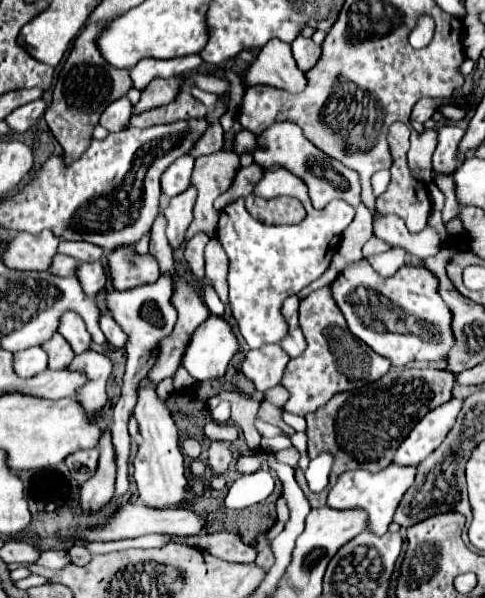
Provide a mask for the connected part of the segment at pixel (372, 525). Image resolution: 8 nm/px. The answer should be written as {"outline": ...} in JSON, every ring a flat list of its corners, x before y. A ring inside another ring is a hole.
{"outline":[[390,463,386,469,378,473,370,473,364,469,354,469,348,473,342,473,336,481,336,485,328,493,328,505,334,509,352,509,352,507,362,507,368,511,368,529,374,531,376,535,384,535,388,531,388,525,392,521,392,515,404,497,404,493,414,485,416,479,416,469,418,465,396,465]]}

